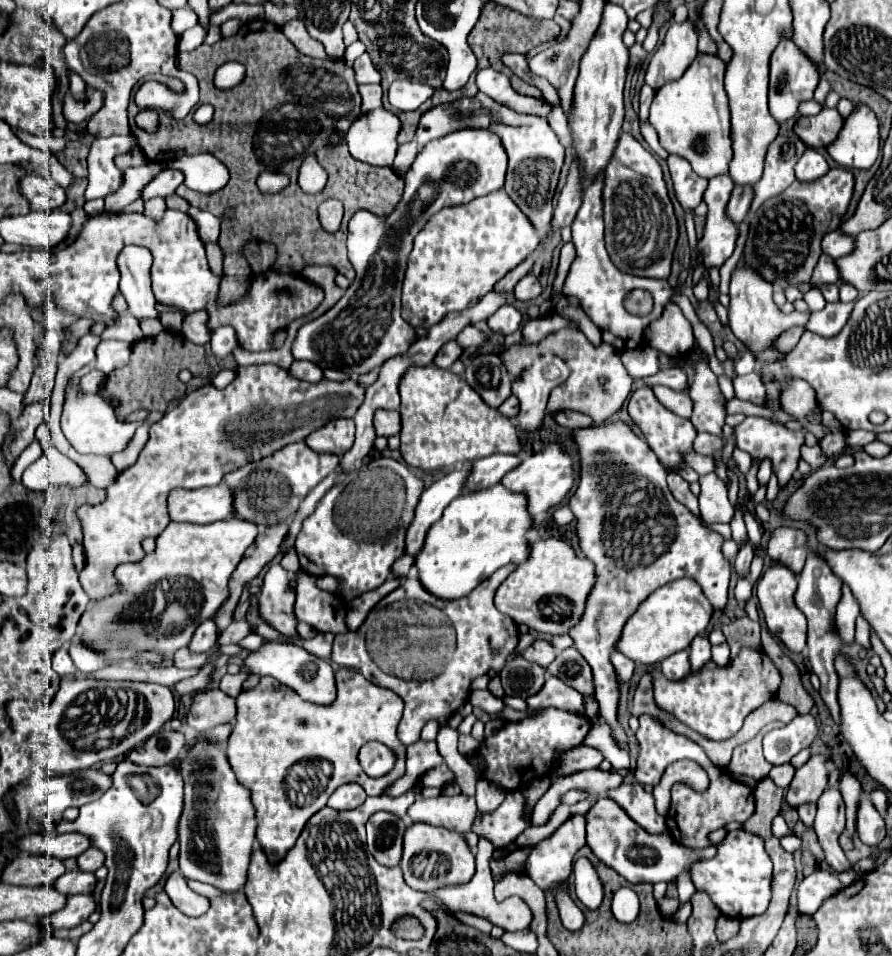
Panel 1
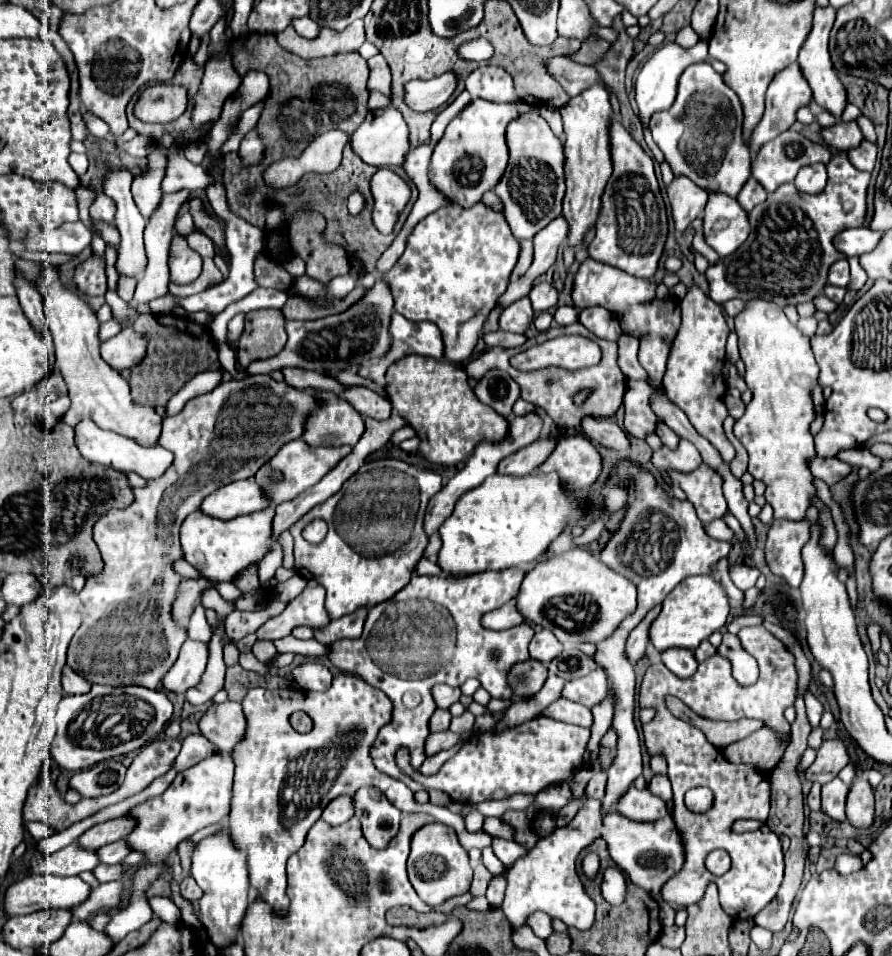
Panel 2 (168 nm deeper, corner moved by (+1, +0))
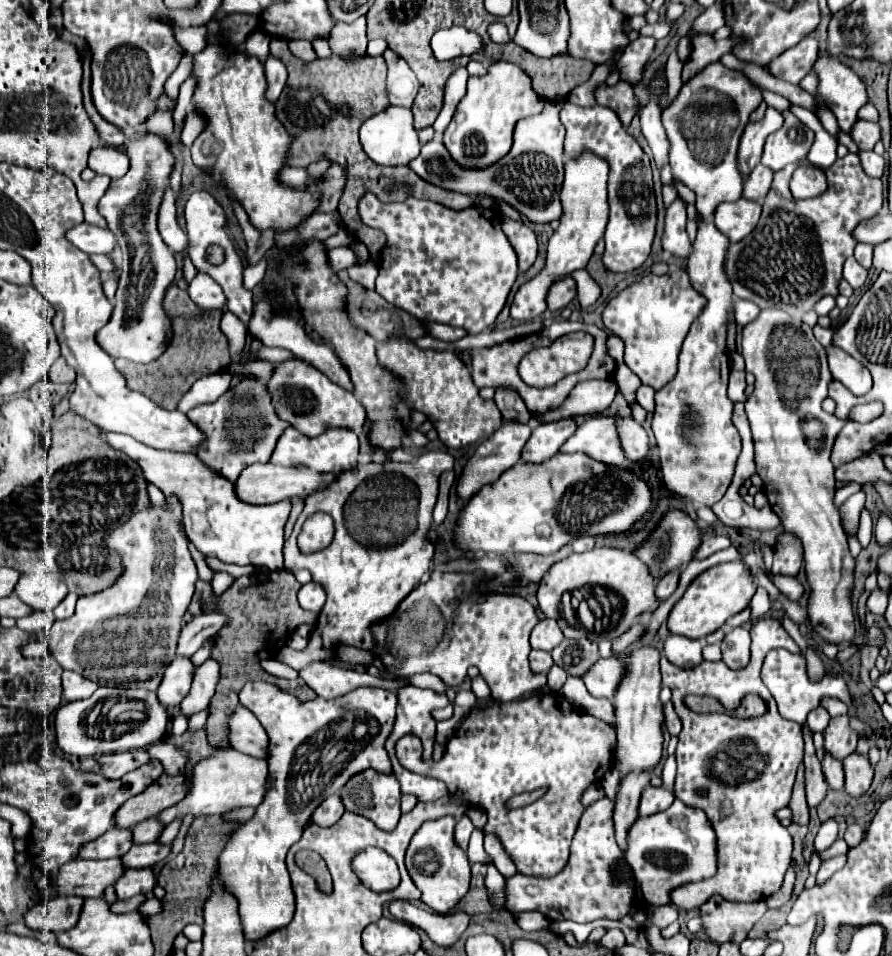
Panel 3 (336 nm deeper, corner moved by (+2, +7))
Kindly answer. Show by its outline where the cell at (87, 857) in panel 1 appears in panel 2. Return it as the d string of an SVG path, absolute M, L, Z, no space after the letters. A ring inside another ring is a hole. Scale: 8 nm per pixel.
M125 841L109 843L109 845L105 845L105 847L99 847L99 851L97 851L99 861L105 863L105 865L117 865L117 863L121 863L129 853L131 853L131 847L129 847Z

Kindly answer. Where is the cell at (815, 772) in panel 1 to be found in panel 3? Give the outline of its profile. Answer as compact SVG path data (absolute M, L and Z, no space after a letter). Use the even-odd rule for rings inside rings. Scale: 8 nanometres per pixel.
M848 716L832 718L824 730L824 750L828 750L838 760L844 760L848 754L852 754L856 750L856 742L858 732L850 728Z

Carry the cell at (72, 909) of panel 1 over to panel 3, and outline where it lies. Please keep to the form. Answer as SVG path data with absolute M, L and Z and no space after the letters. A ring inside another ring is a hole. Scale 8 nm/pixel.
M130 868L118 882L116 882L116 894L118 898L126 900L136 894L148 894L156 886L154 868Z

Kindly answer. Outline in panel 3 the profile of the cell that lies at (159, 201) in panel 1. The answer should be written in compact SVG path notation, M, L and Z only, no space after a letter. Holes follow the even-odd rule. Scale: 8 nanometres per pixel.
M268 56L266 62L264 62L264 68L266 68L266 80L268 80L268 100L276 102L278 96L282 94L284 86L286 86L286 78L288 78L288 72L286 72L286 66L282 66L282 62L274 56Z

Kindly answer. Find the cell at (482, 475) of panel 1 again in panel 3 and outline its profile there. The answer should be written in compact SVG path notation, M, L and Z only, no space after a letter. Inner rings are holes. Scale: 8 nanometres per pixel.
M562 418L556 422L538 424L532 430L530 440L522 452L524 462L544 462L560 452L562 444L576 432L576 422L572 418Z

